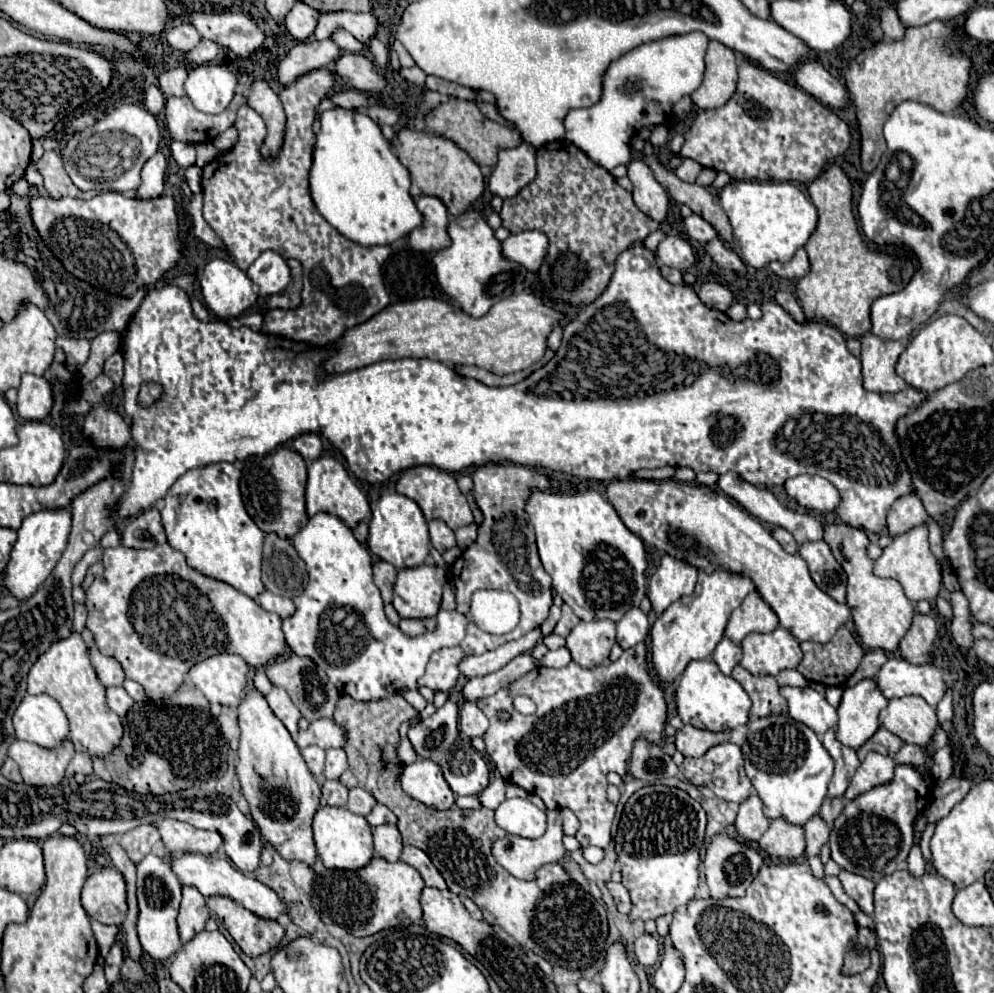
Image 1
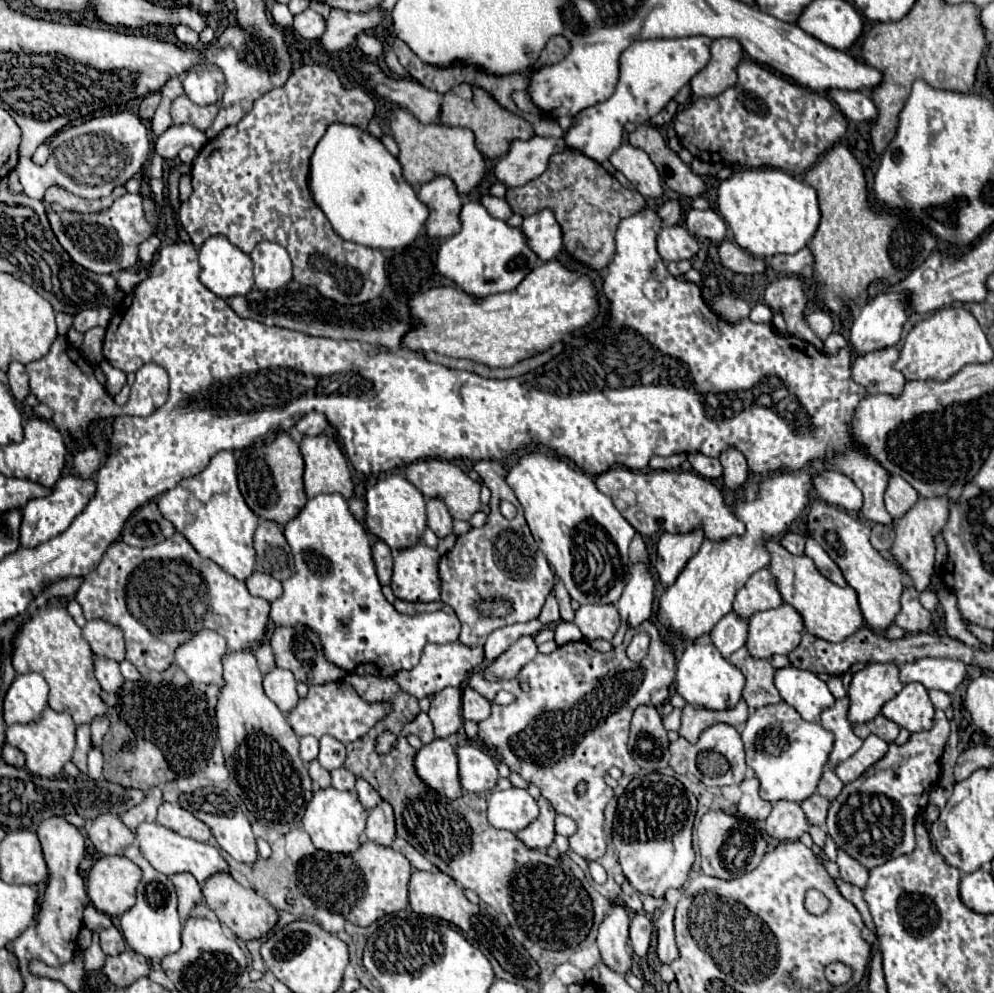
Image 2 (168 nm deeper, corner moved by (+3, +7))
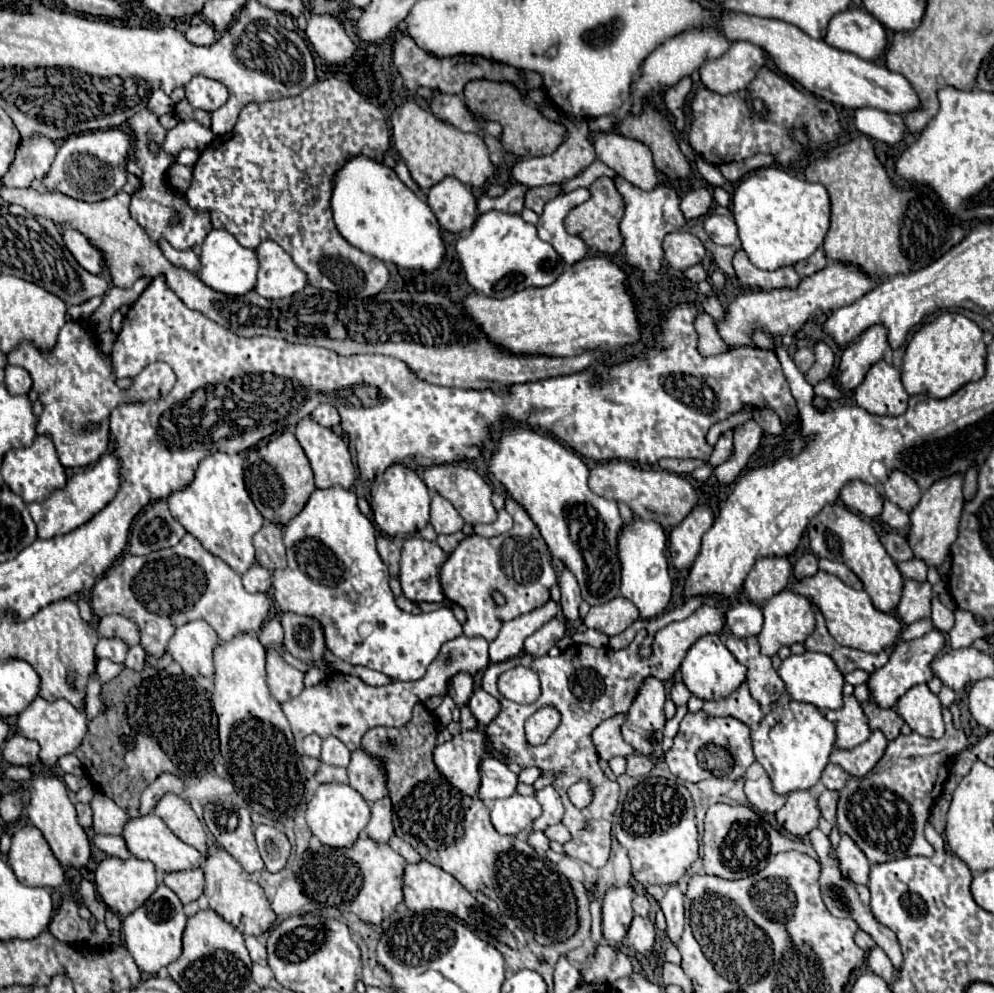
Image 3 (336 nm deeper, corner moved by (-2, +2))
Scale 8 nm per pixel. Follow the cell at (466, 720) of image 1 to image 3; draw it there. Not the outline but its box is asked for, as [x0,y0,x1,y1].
[468,688,500,726]

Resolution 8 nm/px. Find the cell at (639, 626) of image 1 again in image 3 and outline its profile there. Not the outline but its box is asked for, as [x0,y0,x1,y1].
[618,518,672,620]

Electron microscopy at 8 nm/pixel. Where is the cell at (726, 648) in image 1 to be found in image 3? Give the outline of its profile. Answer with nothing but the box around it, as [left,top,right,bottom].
[726,602,762,640]

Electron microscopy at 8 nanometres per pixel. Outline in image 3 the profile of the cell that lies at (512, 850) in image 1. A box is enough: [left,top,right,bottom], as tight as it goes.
[532,786,564,832]

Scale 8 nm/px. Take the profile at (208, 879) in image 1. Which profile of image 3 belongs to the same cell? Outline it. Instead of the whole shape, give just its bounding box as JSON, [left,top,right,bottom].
[122,816,206,874]

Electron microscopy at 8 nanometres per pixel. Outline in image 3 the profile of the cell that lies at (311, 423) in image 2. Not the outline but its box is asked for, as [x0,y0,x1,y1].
[312,404,340,428]

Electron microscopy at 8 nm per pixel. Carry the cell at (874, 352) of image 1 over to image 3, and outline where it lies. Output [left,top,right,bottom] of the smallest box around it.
[854,360,908,416]

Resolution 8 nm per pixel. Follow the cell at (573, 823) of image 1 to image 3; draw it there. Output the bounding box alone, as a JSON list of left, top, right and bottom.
[544,824,572,844]

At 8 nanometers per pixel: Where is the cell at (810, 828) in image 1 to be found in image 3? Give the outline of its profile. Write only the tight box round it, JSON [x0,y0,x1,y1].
[818,790,838,824]

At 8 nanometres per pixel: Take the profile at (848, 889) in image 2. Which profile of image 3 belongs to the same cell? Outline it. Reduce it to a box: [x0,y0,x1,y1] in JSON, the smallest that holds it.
[808,828,902,970]

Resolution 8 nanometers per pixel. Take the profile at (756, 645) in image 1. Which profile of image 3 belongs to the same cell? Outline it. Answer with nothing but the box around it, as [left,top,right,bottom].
[758,590,816,656]

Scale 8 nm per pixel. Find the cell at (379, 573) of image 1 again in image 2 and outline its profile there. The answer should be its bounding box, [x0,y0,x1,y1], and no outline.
[373,541,393,585]

